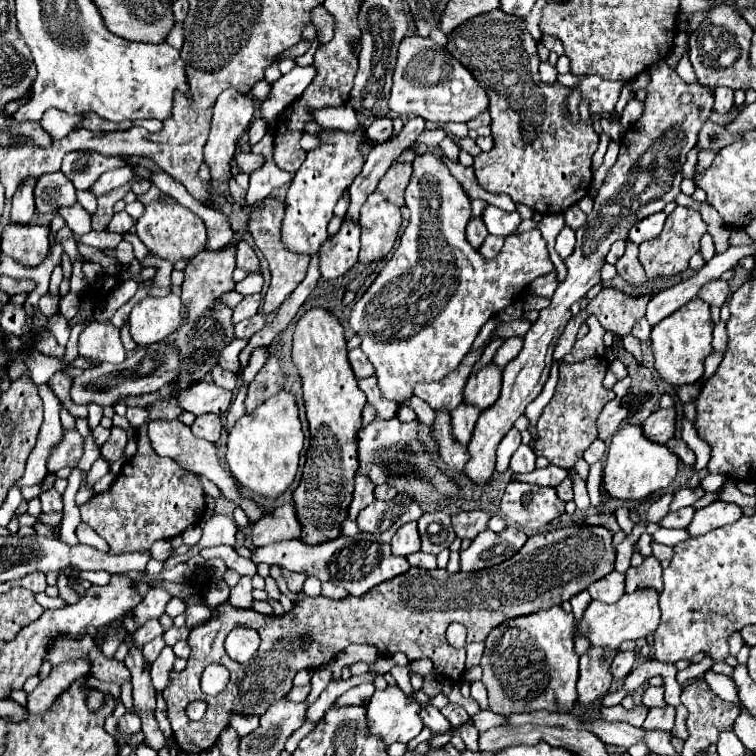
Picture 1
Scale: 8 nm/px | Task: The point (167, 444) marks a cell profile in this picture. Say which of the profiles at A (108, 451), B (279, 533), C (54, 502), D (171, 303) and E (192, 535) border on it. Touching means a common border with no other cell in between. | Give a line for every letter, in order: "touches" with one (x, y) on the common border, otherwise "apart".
A: apart
B: touches (259, 518)
C: apart
D: apart
E: apart

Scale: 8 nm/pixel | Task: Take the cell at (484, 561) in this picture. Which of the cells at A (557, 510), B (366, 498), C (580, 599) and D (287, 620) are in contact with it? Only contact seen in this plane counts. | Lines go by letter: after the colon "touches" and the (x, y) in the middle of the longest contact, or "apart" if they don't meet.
A: touches (519, 527)
B: apart
C: apart
D: touches (499, 562)

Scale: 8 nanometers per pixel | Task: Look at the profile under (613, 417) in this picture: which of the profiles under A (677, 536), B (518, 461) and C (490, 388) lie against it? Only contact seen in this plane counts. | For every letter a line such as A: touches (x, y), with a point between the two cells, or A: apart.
A: apart
B: apart
C: apart

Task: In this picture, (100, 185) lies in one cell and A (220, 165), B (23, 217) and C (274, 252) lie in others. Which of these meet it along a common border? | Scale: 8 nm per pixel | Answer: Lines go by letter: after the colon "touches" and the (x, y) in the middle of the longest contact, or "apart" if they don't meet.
A: apart
B: apart
C: apart

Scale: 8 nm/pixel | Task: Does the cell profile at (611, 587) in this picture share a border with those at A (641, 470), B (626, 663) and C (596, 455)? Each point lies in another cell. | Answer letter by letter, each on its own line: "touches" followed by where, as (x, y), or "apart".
A: apart
B: apart
C: apart

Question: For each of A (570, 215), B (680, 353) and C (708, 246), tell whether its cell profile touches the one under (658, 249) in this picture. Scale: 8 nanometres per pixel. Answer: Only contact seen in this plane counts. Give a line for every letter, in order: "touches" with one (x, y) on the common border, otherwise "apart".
A: apart
B: apart
C: touches (699, 241)

